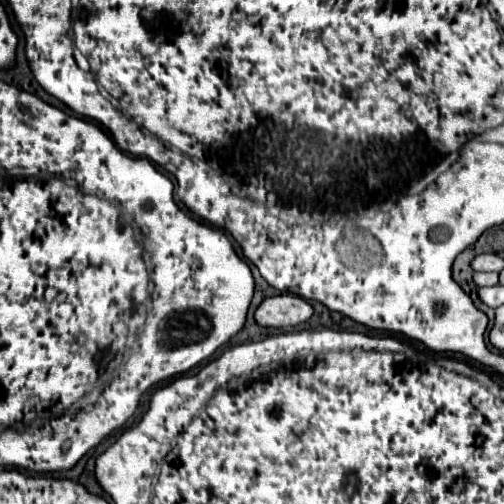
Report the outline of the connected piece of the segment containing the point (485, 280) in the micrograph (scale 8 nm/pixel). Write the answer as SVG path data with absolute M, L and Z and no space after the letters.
M474 273L474 283L476 283L478 287L498 285L498 273Z

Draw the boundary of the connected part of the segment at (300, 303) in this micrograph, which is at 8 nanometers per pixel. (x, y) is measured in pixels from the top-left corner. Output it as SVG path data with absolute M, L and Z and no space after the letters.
M296 295L266 297L256 309L256 323L262 327L290 327L312 317L312 307Z

